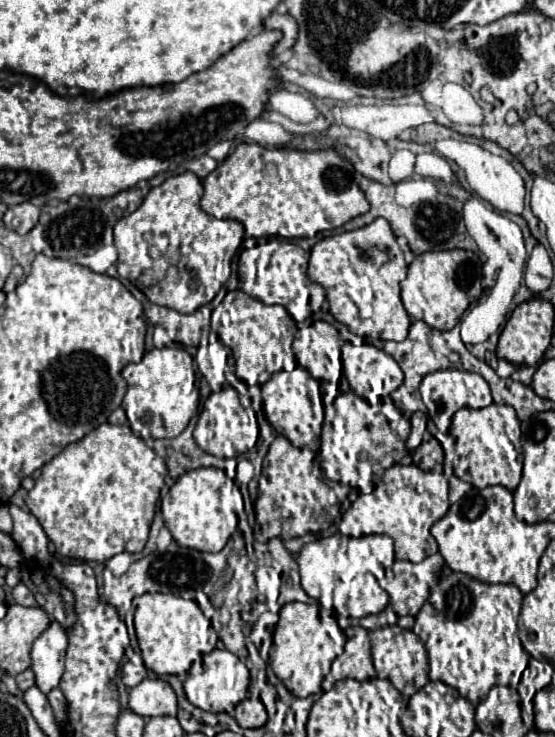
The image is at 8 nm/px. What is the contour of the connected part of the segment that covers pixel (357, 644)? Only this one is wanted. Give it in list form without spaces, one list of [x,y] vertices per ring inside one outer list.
[[[350,627],[346,629],[346,644],[344,653],[338,655],[332,663],[332,671],[324,678],[322,688],[329,691],[333,688],[338,679],[356,679],[356,681],[366,681],[376,677],[374,665],[372,665],[372,655],[370,655],[370,639],[368,631],[362,627]]]

